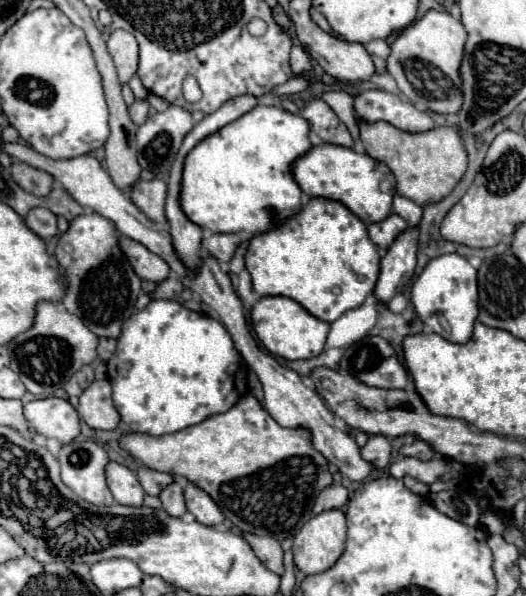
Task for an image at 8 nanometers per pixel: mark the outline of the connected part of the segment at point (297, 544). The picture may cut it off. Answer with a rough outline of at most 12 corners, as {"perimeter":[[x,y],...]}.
{"perimeter":[[345,513],[311,517],[293,537],[295,567],[329,569],[345,549]]}

